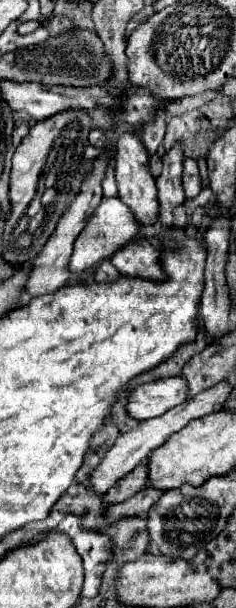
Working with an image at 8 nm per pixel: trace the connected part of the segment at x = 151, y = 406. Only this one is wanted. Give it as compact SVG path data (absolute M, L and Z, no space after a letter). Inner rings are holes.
M178 375L136 387L128 397L126 409L134 419L146 421L164 415L168 409L182 405L186 399L188 383L182 375Z

